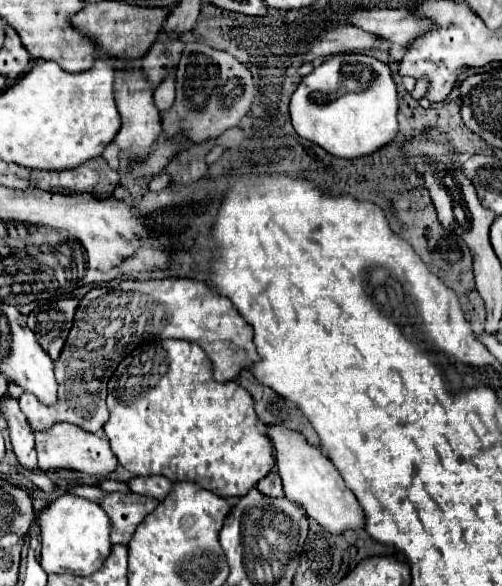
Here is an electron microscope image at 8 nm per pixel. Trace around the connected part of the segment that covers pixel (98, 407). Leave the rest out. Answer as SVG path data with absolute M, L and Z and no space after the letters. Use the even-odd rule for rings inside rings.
M188 278L144 282L124 280L120 282L120 292L94 288L82 298L62 354L54 360L60 406L34 404L34 396L24 392L20 396L20 408L36 432L52 428L52 424L58 422L68 422L98 434L108 422L106 384L122 358L128 356L128 352L140 342L150 338L180 338L198 342L198 346L212 358L214 378L218 382L232 382L238 380L244 368L250 368L250 364L260 360L252 336L252 326L240 316L236 306L226 296L212 292L212 288L204 282Z

